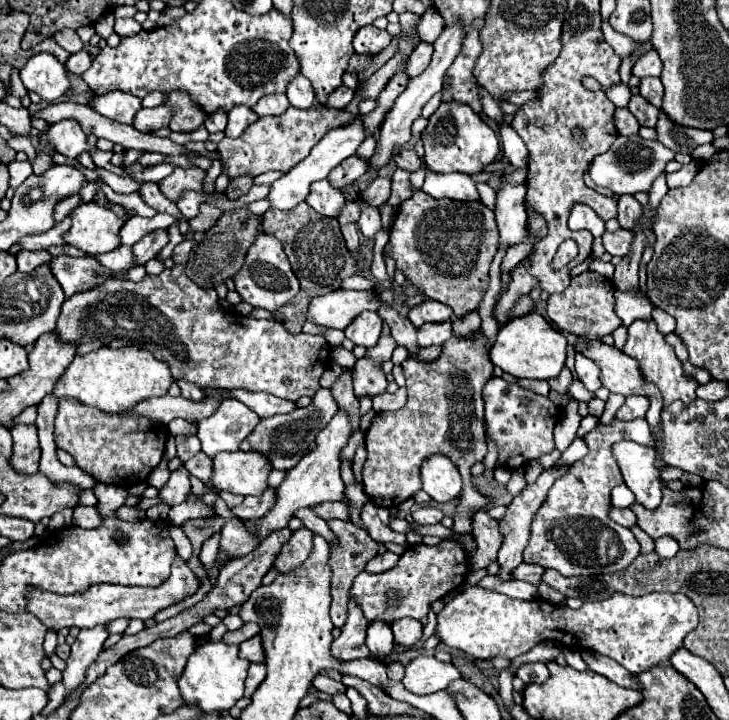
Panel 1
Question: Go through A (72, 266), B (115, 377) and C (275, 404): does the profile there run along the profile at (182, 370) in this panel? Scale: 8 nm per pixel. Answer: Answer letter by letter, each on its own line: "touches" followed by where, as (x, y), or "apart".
A: touches (84, 290)
B: touches (134, 347)
C: touches (263, 391)

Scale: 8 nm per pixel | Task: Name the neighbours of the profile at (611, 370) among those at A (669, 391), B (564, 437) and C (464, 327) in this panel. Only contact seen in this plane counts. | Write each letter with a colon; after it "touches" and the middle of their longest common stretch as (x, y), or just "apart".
A: touches (637, 363)
B: apart
C: apart

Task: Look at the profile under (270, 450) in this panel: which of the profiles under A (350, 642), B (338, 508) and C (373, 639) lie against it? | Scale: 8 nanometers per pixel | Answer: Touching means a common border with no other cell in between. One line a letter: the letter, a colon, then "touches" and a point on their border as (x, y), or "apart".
A: apart
B: apart
C: apart

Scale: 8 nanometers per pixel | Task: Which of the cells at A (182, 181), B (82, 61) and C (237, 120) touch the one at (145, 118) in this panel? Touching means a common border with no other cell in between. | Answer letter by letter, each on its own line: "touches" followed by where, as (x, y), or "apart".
A: apart
B: apart
C: apart

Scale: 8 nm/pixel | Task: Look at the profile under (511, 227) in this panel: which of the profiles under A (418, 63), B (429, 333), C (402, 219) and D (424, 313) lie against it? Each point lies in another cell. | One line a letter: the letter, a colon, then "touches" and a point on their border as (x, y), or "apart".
A: apart
B: apart
C: touches (497, 226)
D: apart

